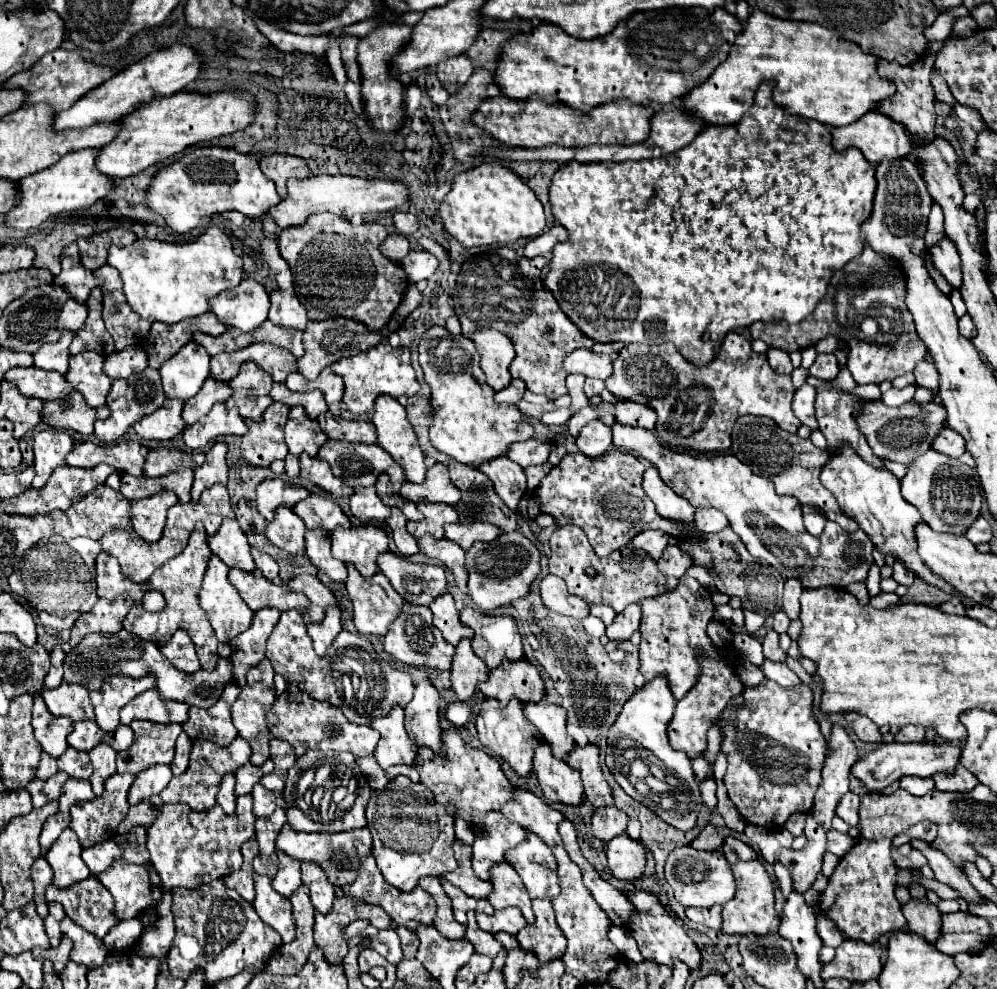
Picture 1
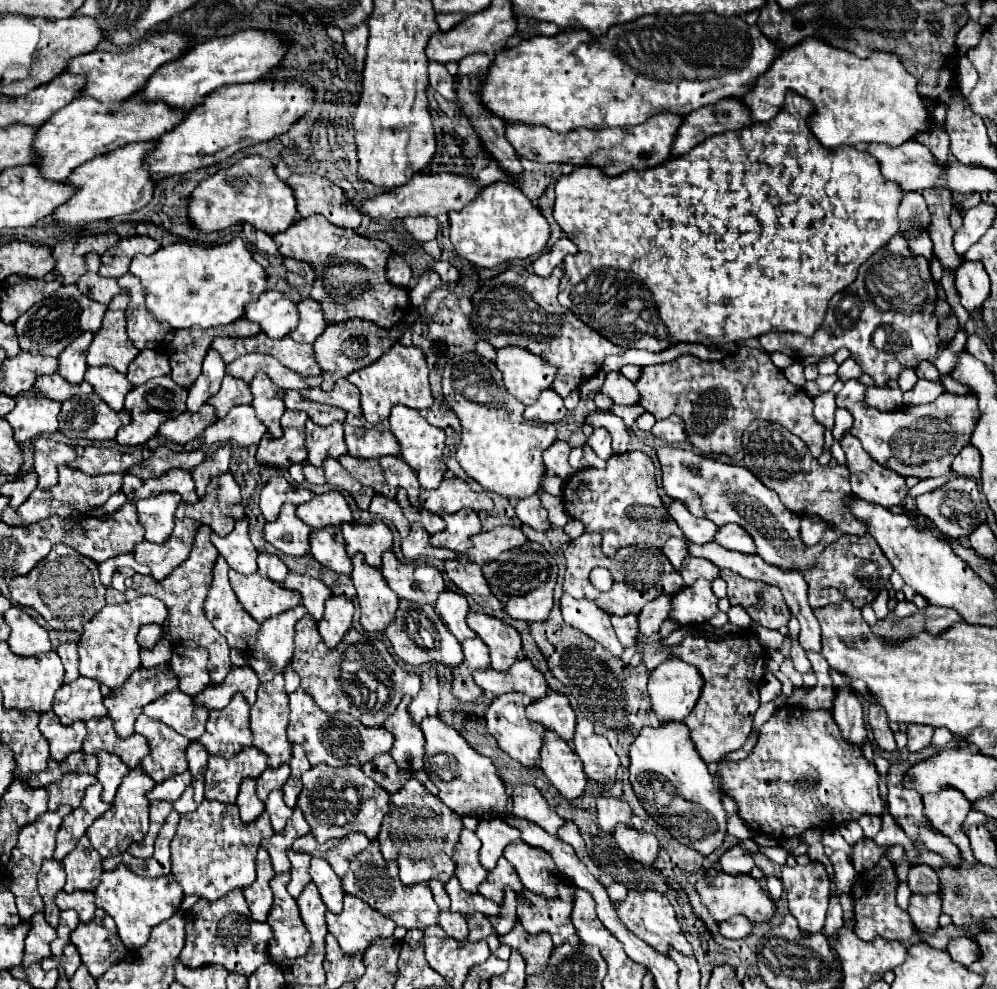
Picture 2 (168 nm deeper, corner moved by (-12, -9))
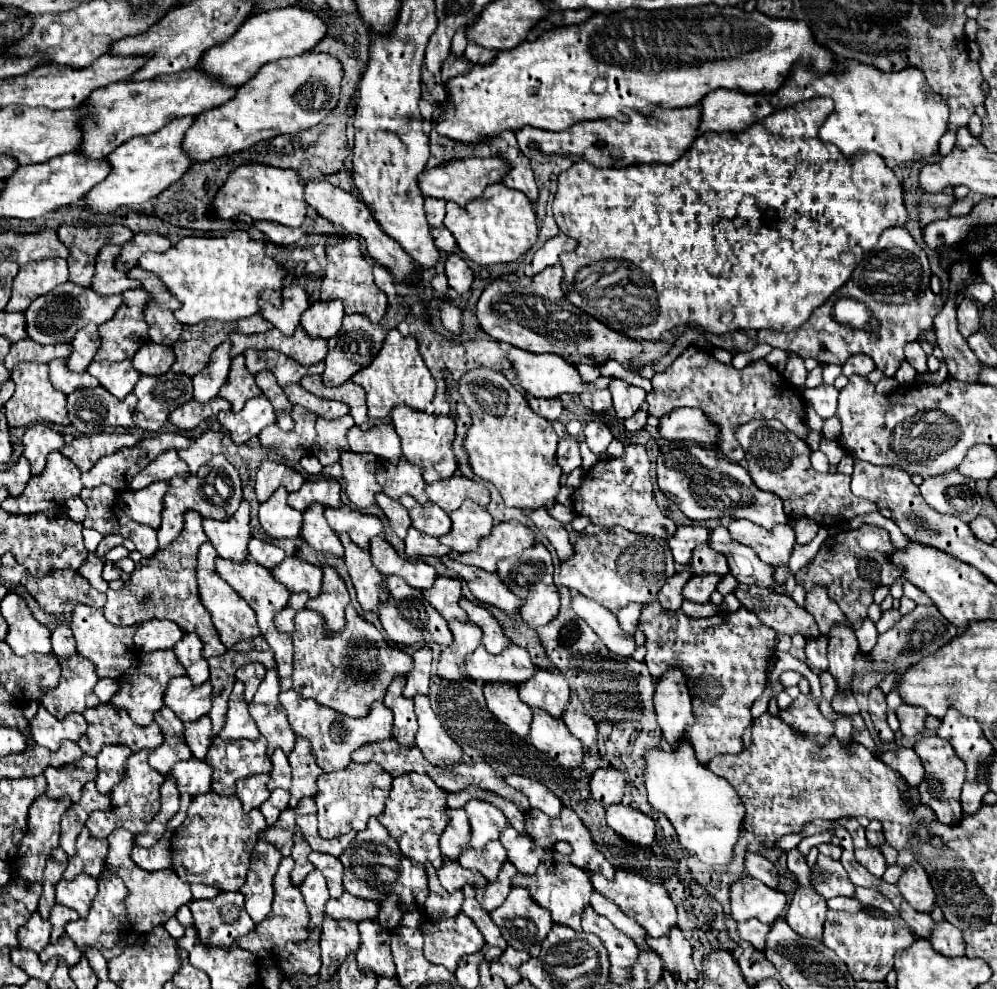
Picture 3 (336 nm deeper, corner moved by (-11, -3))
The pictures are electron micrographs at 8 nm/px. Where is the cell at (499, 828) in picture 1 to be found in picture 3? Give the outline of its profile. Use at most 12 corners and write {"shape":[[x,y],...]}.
{"shape":[[487,801],[465,805],[471,847],[485,847],[507,827],[505,815]]}

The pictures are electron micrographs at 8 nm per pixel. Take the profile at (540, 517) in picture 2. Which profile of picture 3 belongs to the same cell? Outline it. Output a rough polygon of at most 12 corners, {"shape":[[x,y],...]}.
{"shape":[[547,511],[529,519],[551,541],[561,561],[573,555],[565,527]]}

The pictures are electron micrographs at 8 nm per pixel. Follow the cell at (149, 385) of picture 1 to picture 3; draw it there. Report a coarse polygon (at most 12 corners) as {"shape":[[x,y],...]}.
{"shape":[[143,375],[135,425],[159,431],[173,409],[193,399],[191,377]]}

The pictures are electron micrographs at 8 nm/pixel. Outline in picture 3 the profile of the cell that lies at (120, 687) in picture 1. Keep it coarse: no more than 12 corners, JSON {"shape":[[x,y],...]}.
{"shape":[[169,651],[137,653],[113,705],[149,725],[183,665]]}

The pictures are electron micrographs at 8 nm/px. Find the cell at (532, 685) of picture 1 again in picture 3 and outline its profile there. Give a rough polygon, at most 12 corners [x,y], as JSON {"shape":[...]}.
{"shape":[[481,645],[465,659],[475,681],[529,679],[537,669],[523,647],[491,655]]}

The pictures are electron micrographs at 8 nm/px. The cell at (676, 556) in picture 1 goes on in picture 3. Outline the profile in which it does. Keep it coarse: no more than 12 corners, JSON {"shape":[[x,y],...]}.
{"shape":[[711,545],[695,549],[695,575],[729,573],[727,557]]}

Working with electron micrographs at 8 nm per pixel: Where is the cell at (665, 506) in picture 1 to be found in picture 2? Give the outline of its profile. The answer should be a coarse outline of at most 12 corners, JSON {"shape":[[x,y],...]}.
{"shape":[[678,499],[668,513],[690,541],[702,545],[714,539],[718,527],[694,517]]}

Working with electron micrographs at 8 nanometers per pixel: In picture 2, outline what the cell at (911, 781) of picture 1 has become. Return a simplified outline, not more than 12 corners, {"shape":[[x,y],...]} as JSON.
{"shape":[[956,789],[922,797],[930,823],[978,865],[960,829],[970,801]]}

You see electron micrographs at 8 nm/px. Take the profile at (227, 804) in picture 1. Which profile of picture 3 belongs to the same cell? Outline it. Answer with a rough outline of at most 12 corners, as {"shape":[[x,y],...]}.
{"shape":[[251,775],[237,781],[243,811],[269,799],[271,775]]}

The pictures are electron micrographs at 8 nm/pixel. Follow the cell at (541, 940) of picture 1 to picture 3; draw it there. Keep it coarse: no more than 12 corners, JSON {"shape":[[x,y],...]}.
{"shape":[[553,849],[533,875],[517,873],[555,923],[581,931],[593,893],[583,869]]}

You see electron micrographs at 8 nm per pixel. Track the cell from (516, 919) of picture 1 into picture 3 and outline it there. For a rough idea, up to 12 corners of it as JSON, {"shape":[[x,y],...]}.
{"shape":[[505,861],[497,879],[475,891],[479,903],[493,911],[507,899],[517,873]]}

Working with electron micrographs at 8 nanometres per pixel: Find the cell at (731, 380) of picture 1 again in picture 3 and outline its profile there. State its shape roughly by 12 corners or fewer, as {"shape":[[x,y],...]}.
{"shape":[[689,347],[653,375],[649,415],[703,409],[721,453],[779,419],[805,439],[805,403],[763,359],[735,369]]}

